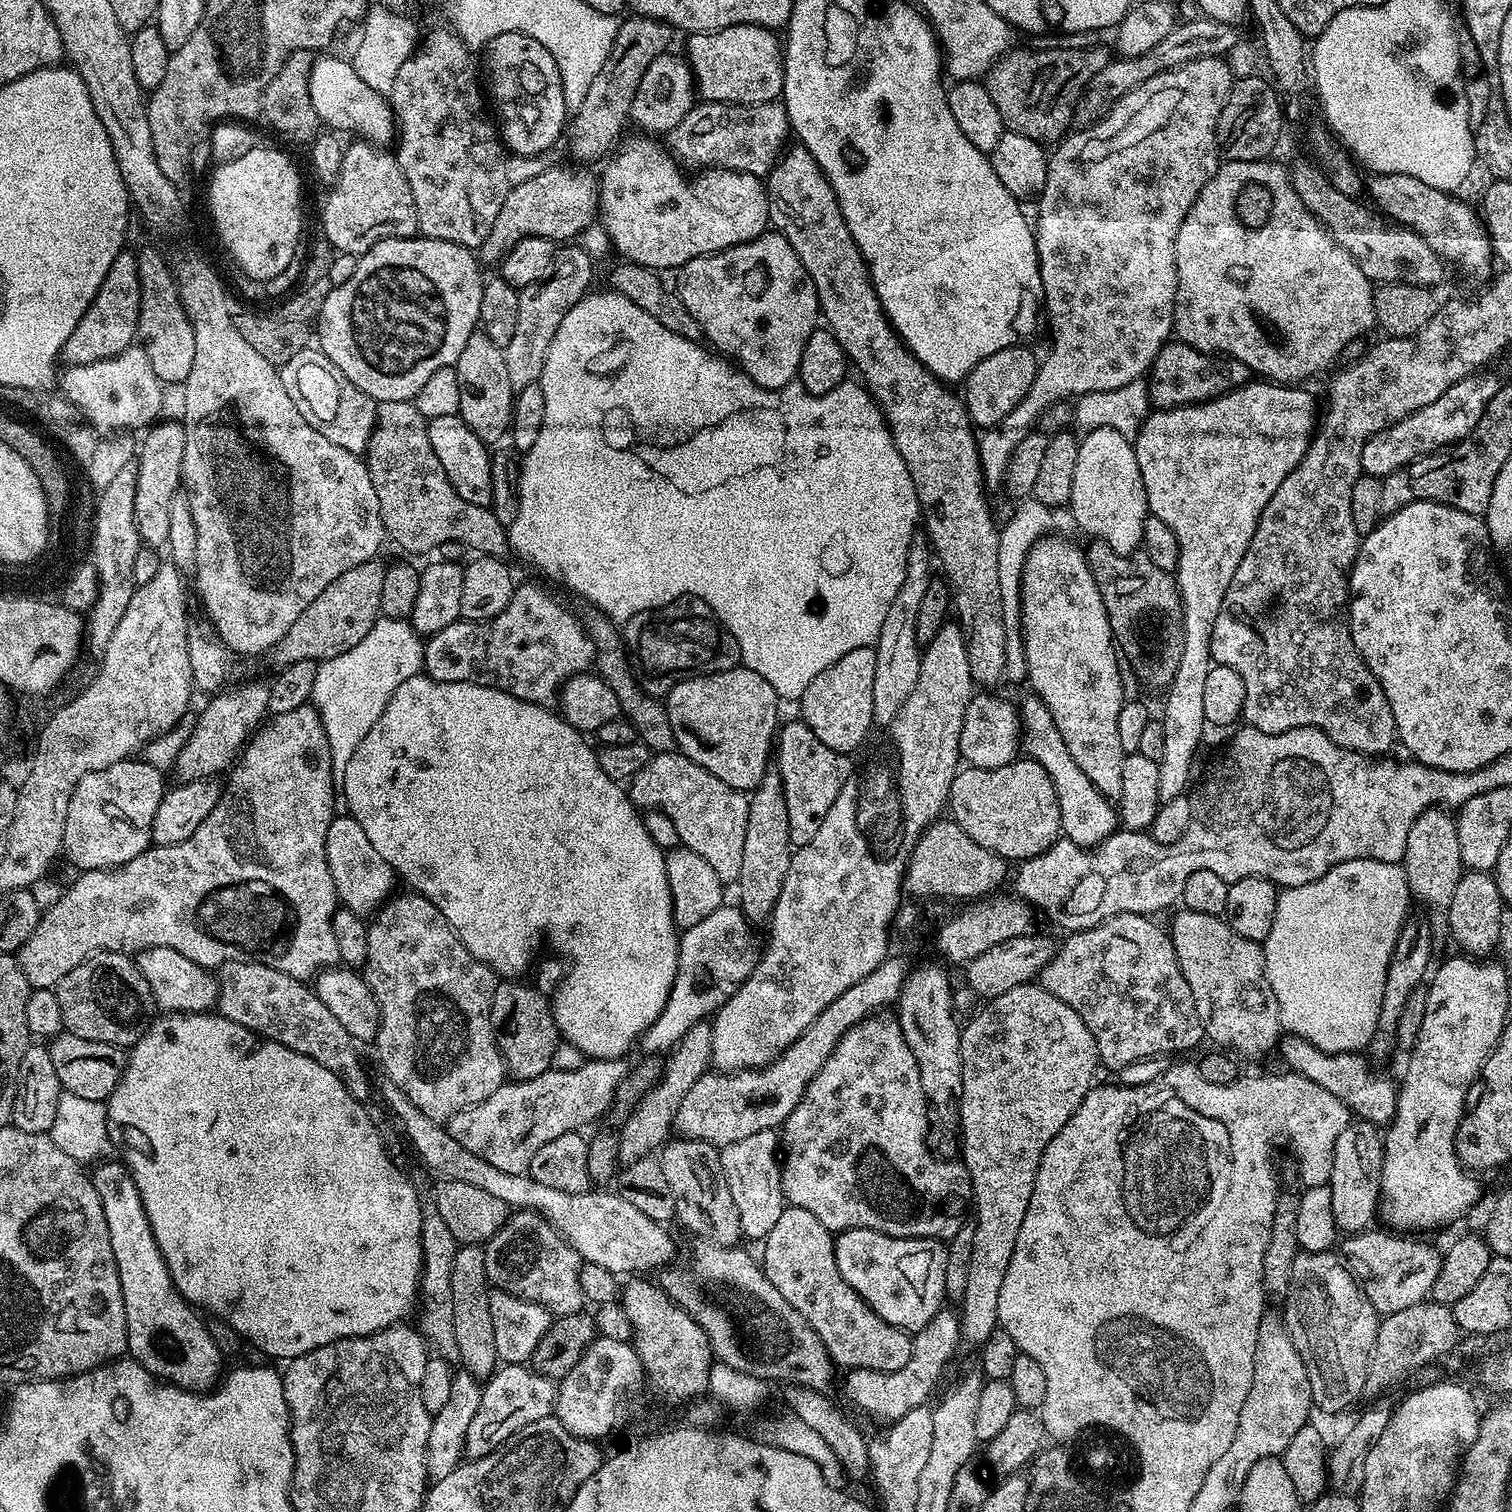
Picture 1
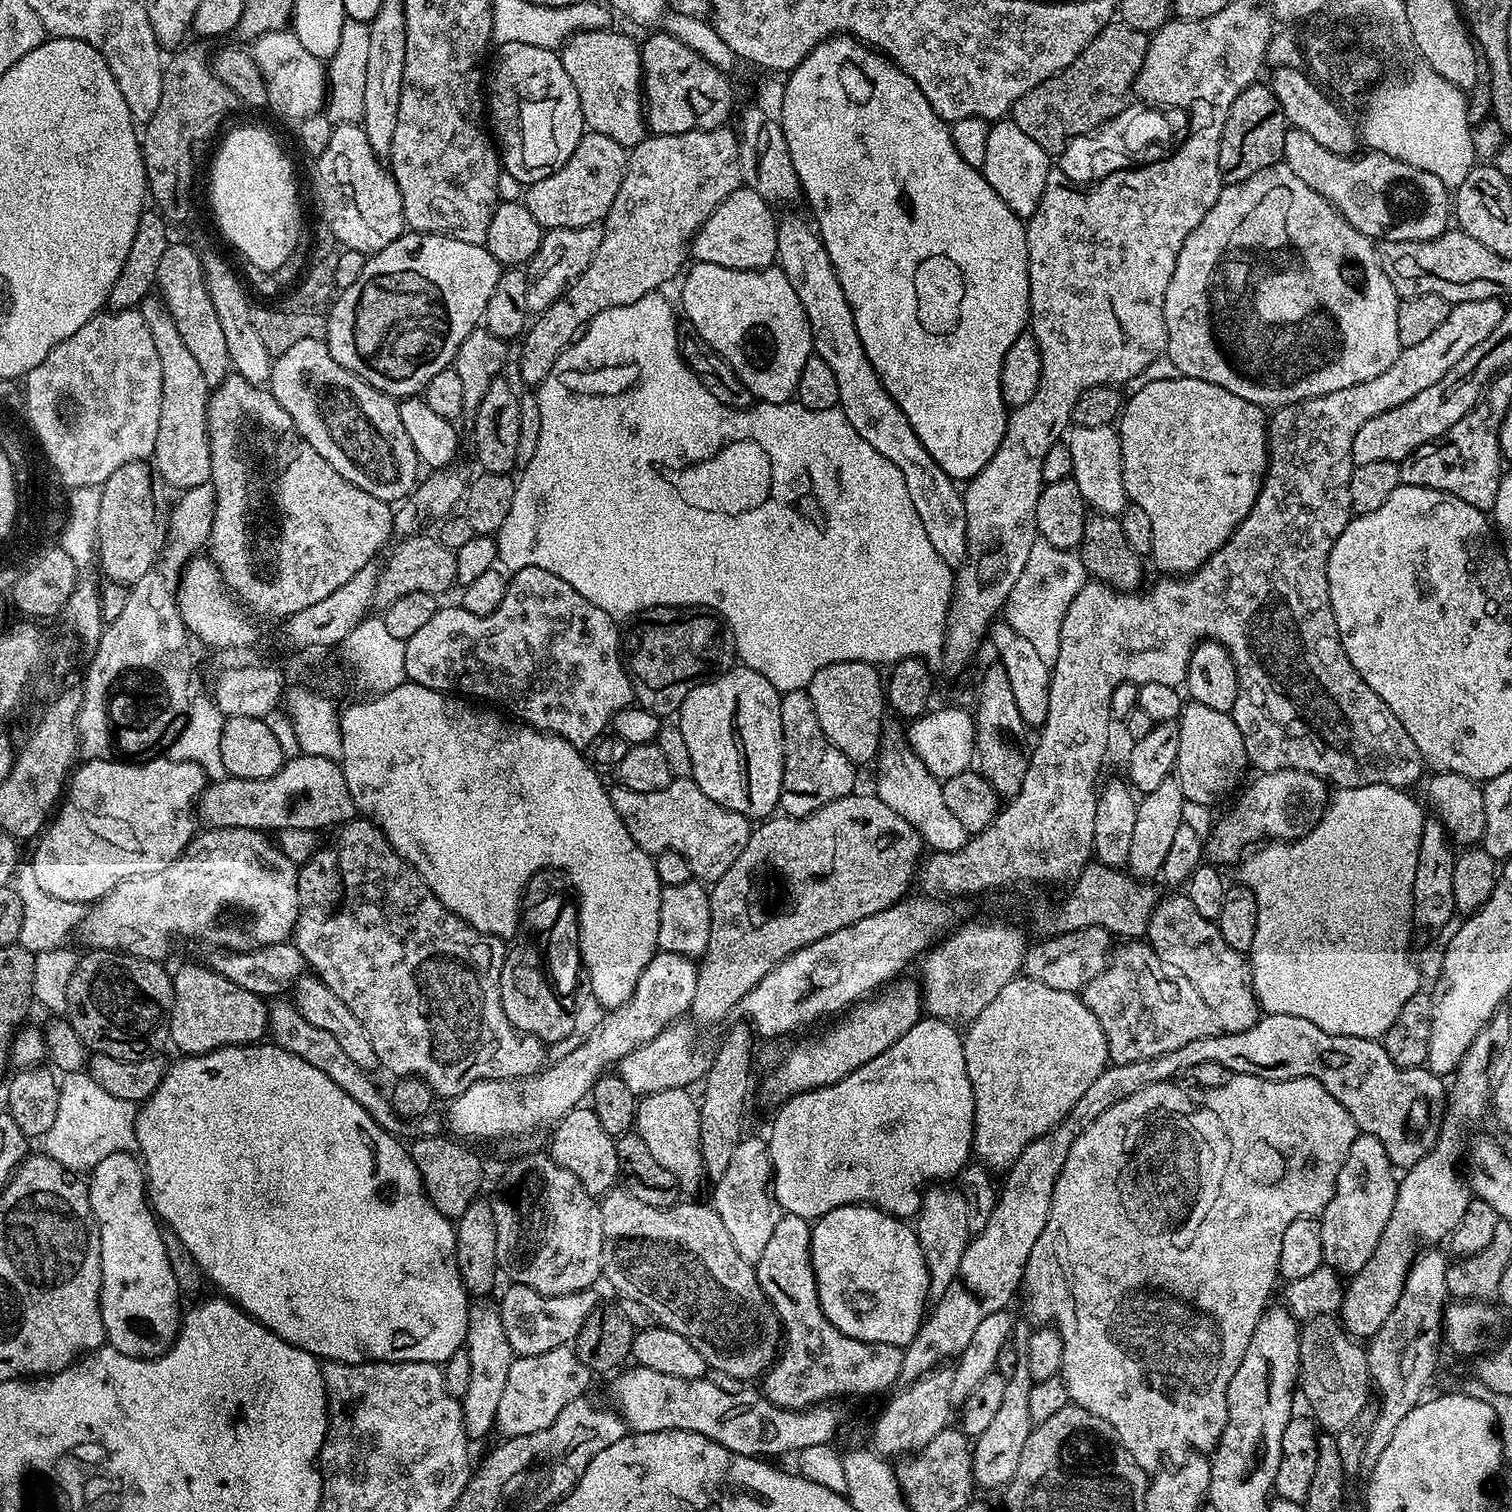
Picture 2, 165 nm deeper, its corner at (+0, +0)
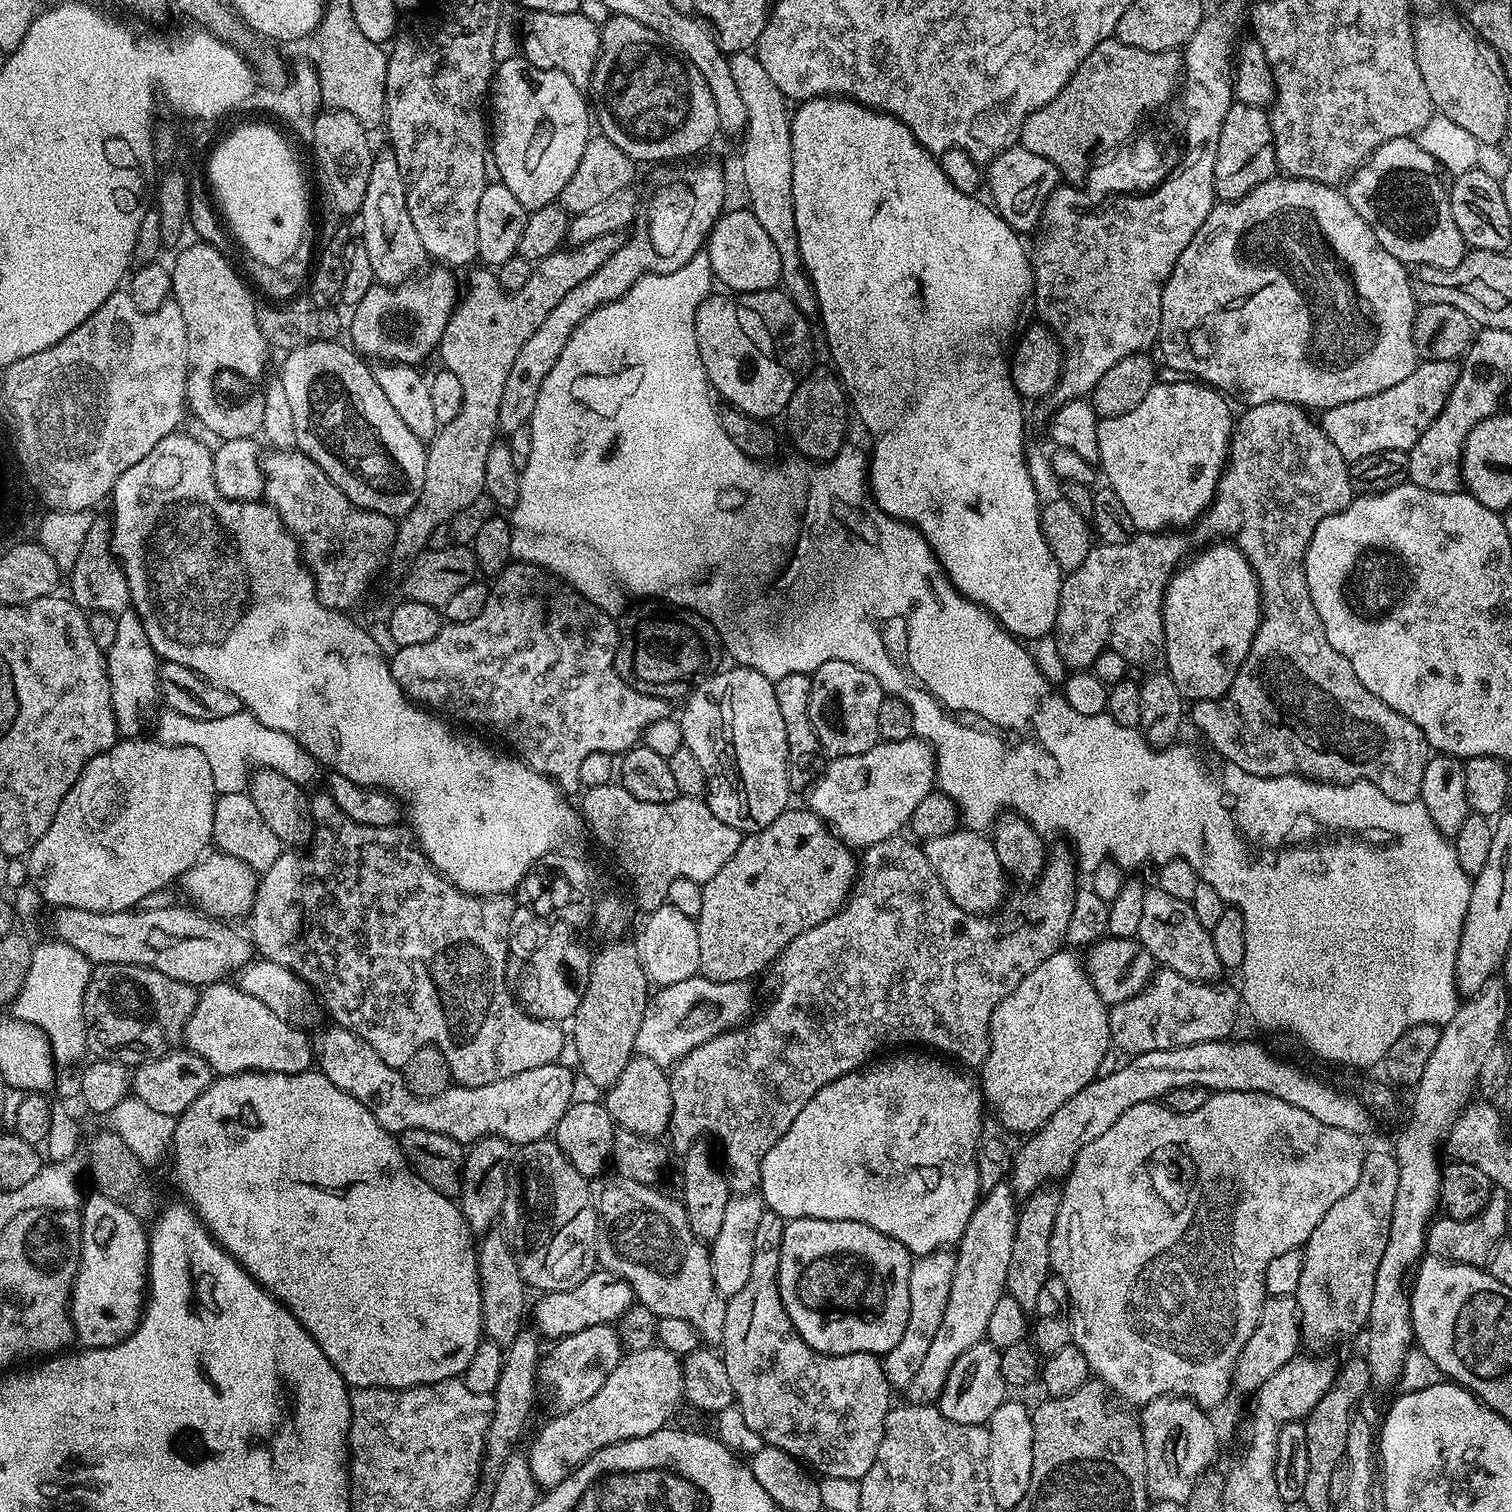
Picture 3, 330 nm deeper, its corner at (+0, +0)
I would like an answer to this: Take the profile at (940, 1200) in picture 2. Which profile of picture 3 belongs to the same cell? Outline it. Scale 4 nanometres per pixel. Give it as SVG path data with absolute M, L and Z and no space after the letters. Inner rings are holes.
M948 1248L913 1259L910 1270L910 1318L906 1322L902 1342L882 1356L884 1373L893 1389L906 1390L910 1382L914 1382L914 1374L918 1374L918 1369L922 1367L930 1351L930 1342L934 1342L934 1334L938 1334L938 1326L942 1326L942 1314L950 1296L950 1278L954 1278L955 1265L955 1251Z

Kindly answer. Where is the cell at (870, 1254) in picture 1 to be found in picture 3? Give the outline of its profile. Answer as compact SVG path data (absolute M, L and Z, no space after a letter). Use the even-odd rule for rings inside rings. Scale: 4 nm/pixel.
M798 1218L787 1221L782 1234L782 1250L778 1258L778 1290L794 1330L815 1352L841 1356L855 1352L883 1354L902 1342L906 1322L910 1318L910 1270L914 1257L894 1238L849 1220Z

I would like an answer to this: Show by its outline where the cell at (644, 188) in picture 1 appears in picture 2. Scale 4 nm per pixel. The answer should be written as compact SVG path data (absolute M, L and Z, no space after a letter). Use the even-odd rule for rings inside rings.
M741 186L734 190L720 203L720 207L706 218L704 225L696 231L696 235L690 241L690 256L693 261L714 266L730 266L734 270L754 270L755 268L770 268L777 263L776 251L778 250L778 238L776 226L777 213L772 213L767 200L762 199L753 188Z

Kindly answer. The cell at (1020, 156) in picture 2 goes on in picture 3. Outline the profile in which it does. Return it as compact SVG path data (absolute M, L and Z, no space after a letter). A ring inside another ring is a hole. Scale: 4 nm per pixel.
M1019 146L998 154L986 168L986 188L992 191L991 203L1003 220L1021 234L1035 233L1041 227L1044 204L1061 180L1054 162L1046 162L1046 158L1038 158L1038 154L1030 154L1030 150Z

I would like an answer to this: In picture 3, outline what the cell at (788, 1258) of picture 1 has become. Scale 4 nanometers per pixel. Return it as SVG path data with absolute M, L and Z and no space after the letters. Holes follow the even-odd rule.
M764 1211L758 1230L754 1230L754 1262L750 1262L750 1279L738 1294L727 1297L726 1326L719 1343L726 1375L736 1395L735 1403L742 1410L742 1418L746 1418L746 1426L750 1426L765 1445L786 1450L786 1454L821 1477L850 1478L859 1482L866 1470L874 1466L884 1425L894 1404L894 1389L886 1378L879 1355L855 1352L827 1356L825 1352L815 1352L800 1337L798 1330L794 1330L794 1322L790 1322L790 1314L786 1314L786 1306L782 1306L776 1281L785 1223L778 1214Z

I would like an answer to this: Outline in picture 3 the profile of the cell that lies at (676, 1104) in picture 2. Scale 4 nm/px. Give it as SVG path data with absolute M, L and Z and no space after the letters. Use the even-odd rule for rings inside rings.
M639 1054L622 1070L622 1078L603 1093L602 1103L619 1127L643 1136L660 1138L669 1131L672 1122L669 1073L665 1065Z

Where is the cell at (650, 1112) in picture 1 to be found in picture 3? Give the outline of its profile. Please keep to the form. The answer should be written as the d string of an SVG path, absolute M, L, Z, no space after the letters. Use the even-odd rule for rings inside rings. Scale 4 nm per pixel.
M789 807L787 812L783 812L781 816L774 818L774 822L770 822L770 826L745 835L740 841L734 858L730 858L730 862L726 862L726 866L722 866L722 870L718 870L718 874L714 874L714 878L710 878L702 886L704 889L702 910L700 915L695 917L696 929L698 930L698 954L700 955L699 975L705 976L708 980L715 980L718 984L731 980L751 981L752 976L758 975L764 967L765 971L780 955L781 950L790 942L794 942L794 938L798 938L798 934L826 922L826 918L834 915L842 907L844 901L848 899L848 893L852 891L852 886L856 883L858 875L858 860L853 849L845 844L839 836L835 835L820 817L815 816L810 810L801 808Z

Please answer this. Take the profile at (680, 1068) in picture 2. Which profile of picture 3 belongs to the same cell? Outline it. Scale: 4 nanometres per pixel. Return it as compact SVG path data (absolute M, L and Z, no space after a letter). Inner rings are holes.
M697 974L685 978L683 982L674 982L674 986L657 987L651 993L646 1014L642 1018L642 1026L638 1030L636 1052L665 1066L678 1063L686 1054L690 1054L690 1050L710 1042L710 1038L718 1034L741 1027L753 1015L752 986L746 980L731 980L718 984L715 980L708 980L705 976Z

